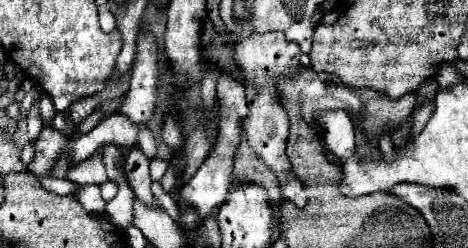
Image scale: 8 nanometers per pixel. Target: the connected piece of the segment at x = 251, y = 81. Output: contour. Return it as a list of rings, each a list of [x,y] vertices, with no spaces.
[[[265,33],[265,35],[251,35],[247,39],[241,39],[235,45],[235,59],[243,71],[245,77],[245,91],[247,91],[247,103],[249,103],[249,117],[243,123],[243,131],[247,135],[249,145],[253,151],[265,161],[265,165],[275,173],[279,191],[285,199],[291,203],[307,203],[307,191],[303,183],[291,173],[291,165],[285,155],[285,143],[287,143],[287,131],[289,131],[289,117],[283,111],[283,105],[277,99],[275,91],[275,79],[281,75],[295,75],[299,71],[299,45],[289,43],[283,33]]]

